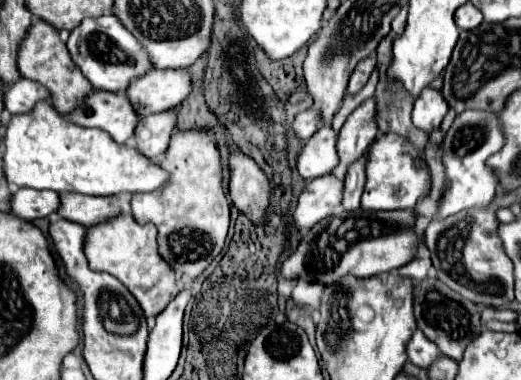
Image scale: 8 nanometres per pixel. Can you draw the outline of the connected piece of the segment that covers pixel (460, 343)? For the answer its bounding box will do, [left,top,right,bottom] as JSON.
[415,277,481,363]

